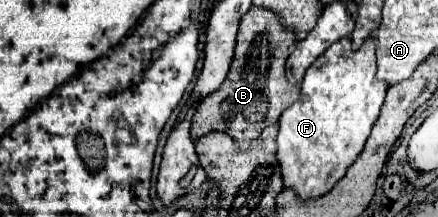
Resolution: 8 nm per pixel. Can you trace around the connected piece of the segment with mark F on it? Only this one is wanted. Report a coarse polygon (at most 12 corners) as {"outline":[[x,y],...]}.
{"outline":[[343,37],[279,119],[283,187],[329,193],[365,147],[387,85],[373,37]]}

